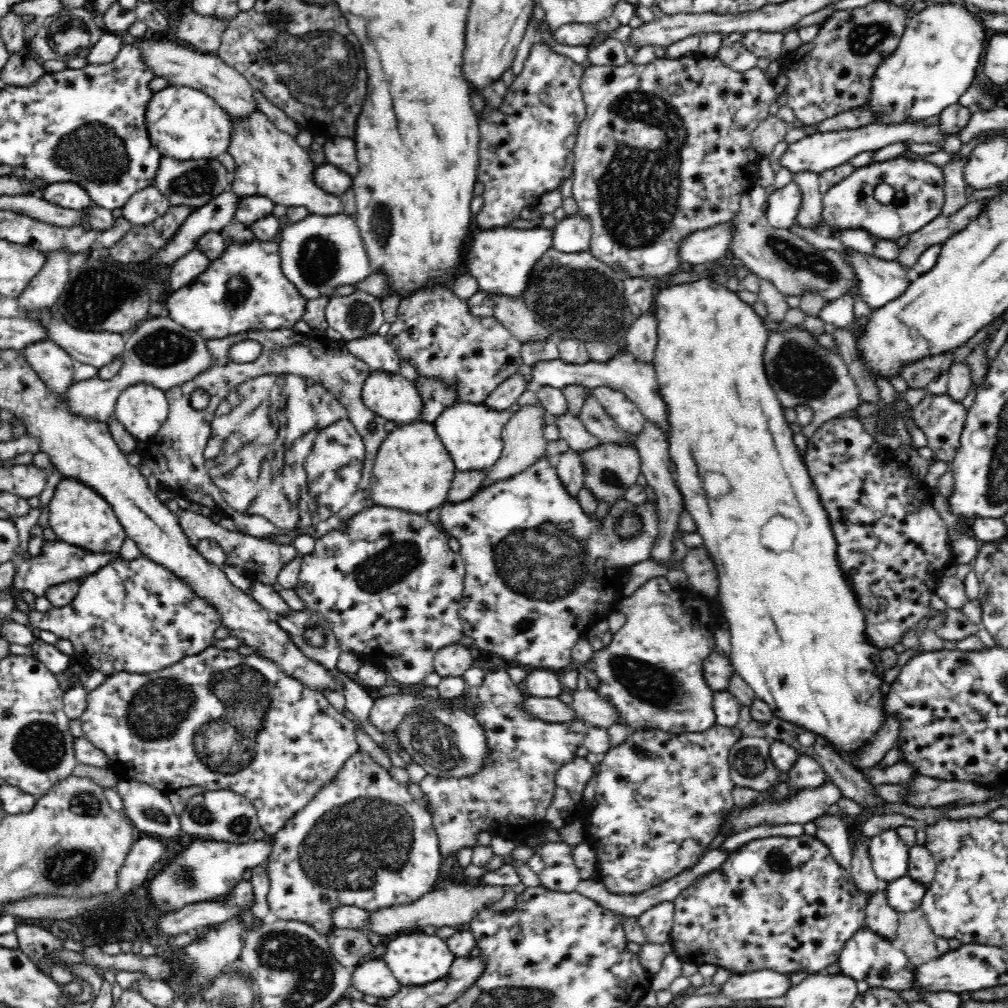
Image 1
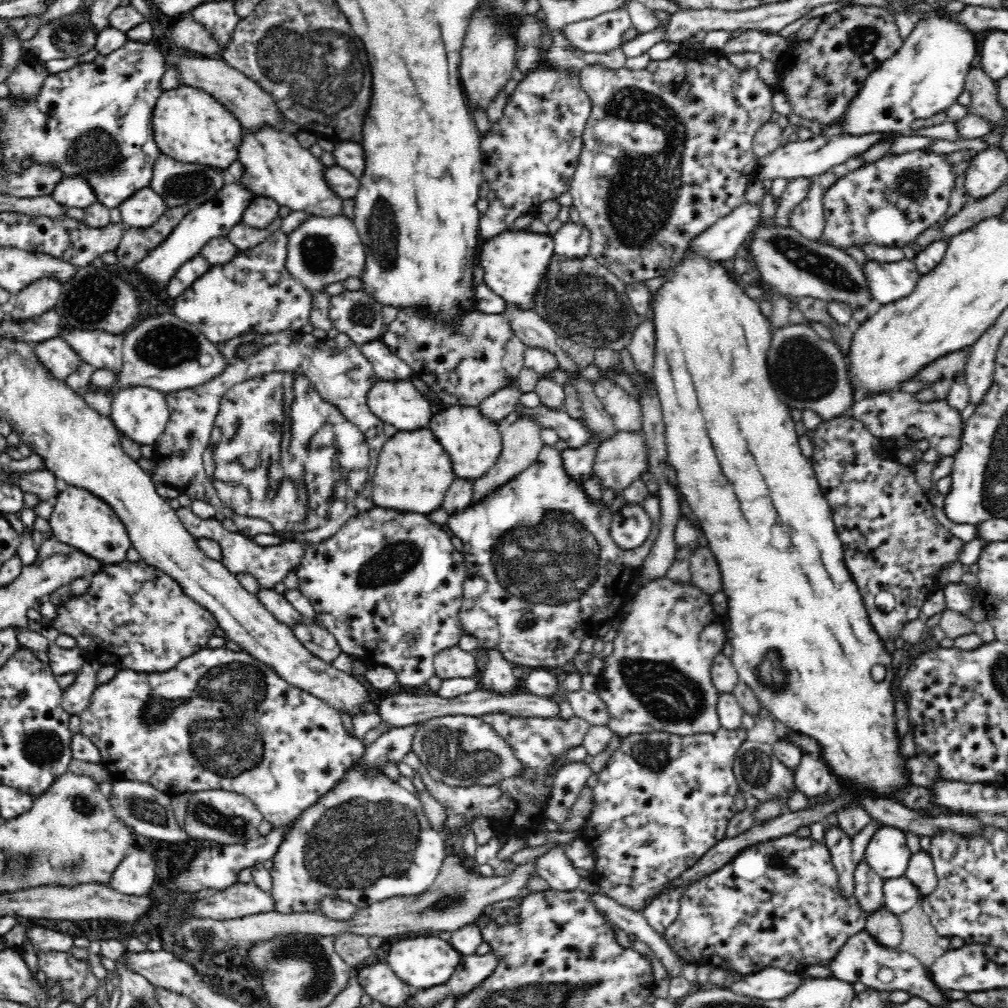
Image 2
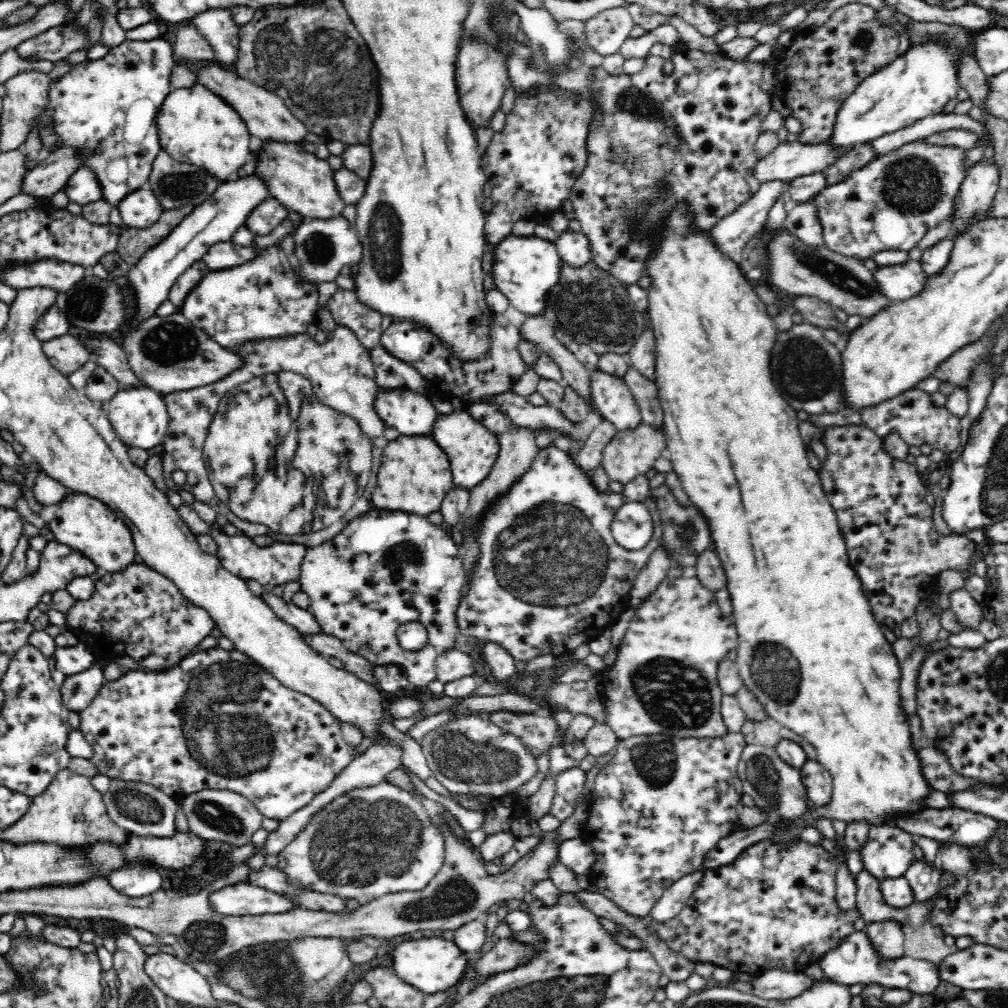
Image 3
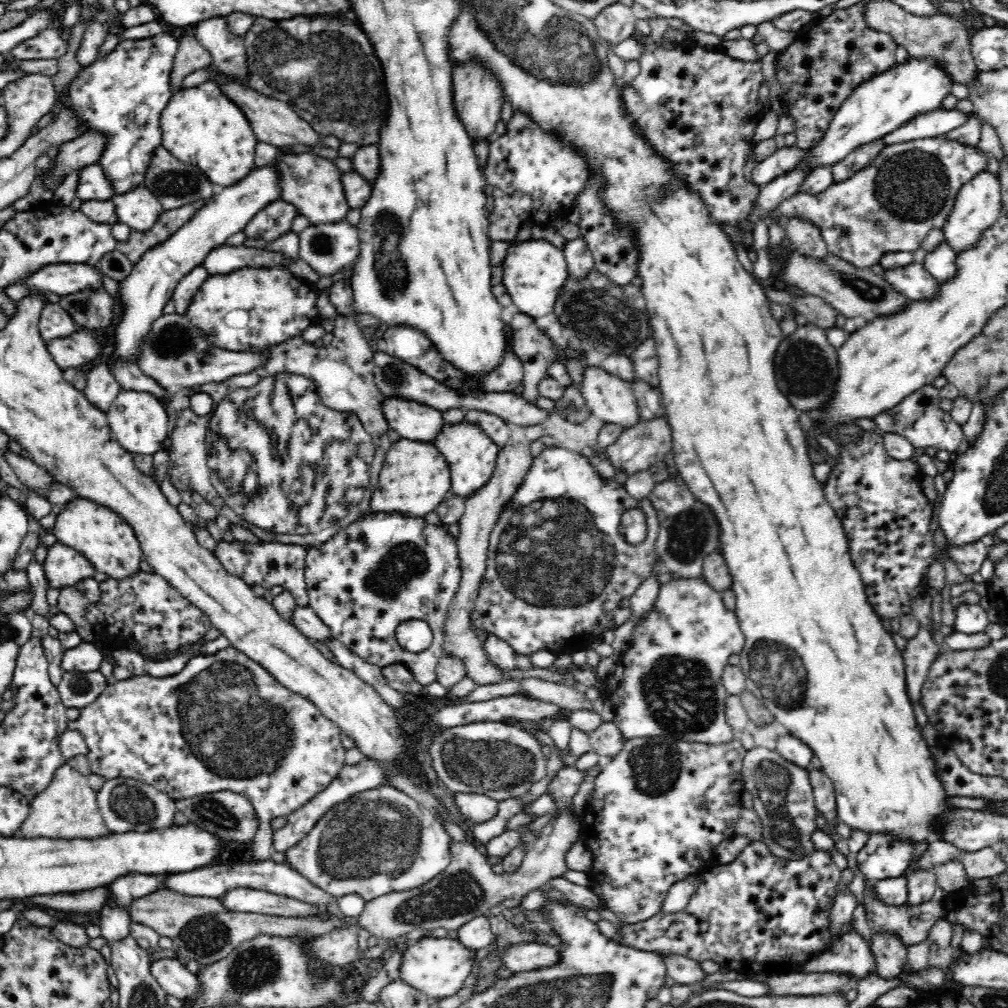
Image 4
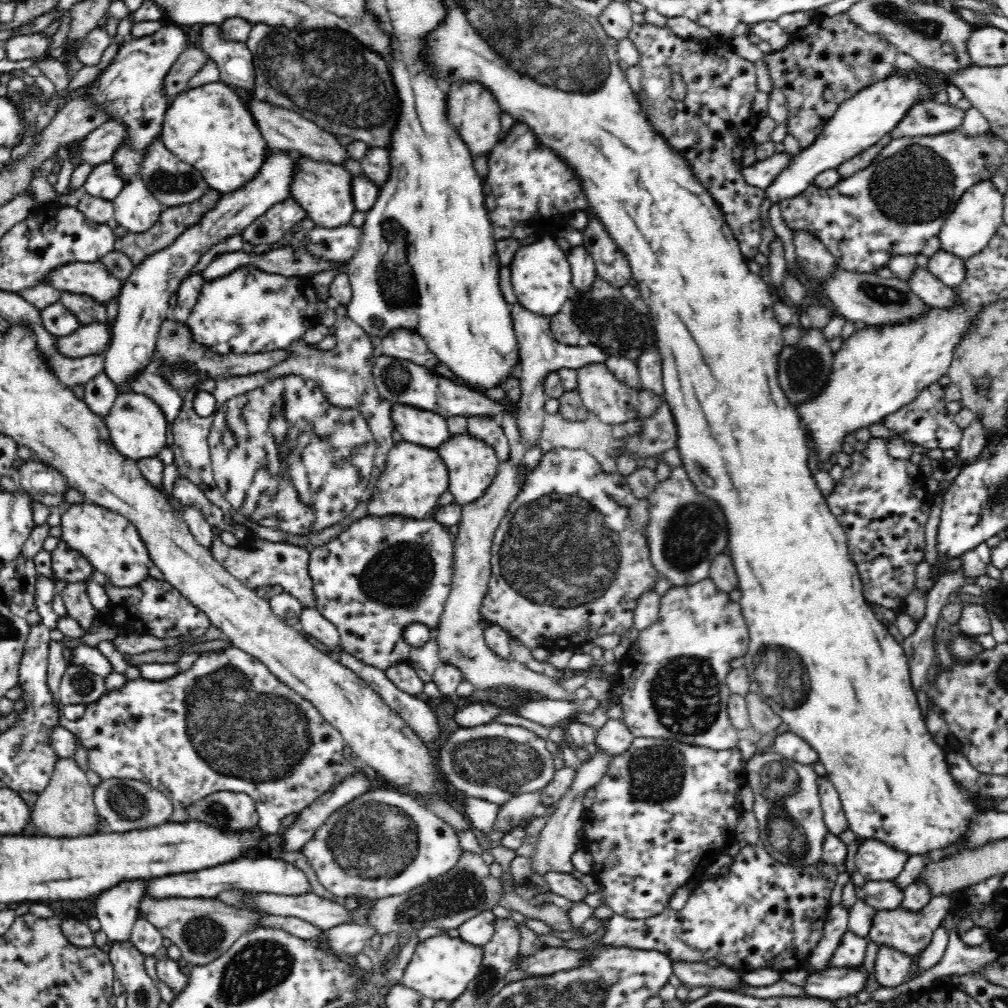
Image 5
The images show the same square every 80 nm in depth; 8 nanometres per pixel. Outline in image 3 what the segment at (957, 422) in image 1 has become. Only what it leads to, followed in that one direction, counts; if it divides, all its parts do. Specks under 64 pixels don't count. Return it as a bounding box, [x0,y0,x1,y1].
[858,390,960,454]

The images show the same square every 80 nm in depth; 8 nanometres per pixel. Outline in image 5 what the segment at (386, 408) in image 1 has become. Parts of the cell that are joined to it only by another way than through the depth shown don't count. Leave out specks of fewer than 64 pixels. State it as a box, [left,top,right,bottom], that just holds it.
[390,404,450,449]

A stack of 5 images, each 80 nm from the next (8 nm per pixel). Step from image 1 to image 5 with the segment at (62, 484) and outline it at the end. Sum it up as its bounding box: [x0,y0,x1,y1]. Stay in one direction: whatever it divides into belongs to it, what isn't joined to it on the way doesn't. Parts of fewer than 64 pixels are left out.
[60,501,148,587]

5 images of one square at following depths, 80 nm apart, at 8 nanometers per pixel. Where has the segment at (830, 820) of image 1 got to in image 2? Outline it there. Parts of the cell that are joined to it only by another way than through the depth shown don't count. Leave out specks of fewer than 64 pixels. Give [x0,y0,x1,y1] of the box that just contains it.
[824,824,857,896]

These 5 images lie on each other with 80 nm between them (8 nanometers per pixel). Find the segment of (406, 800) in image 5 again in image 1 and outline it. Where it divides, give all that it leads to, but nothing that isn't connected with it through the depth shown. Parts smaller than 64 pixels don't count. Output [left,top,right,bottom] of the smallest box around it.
[264,749,442,936]

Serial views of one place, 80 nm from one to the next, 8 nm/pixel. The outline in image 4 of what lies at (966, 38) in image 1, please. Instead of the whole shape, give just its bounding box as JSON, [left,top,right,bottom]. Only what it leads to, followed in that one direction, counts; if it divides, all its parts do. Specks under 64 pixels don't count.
[810,55,952,170]

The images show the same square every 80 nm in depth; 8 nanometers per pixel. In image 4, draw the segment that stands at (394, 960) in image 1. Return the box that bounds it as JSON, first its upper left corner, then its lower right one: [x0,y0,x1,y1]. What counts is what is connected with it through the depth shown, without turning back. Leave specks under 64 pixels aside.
[400,936,475,999]

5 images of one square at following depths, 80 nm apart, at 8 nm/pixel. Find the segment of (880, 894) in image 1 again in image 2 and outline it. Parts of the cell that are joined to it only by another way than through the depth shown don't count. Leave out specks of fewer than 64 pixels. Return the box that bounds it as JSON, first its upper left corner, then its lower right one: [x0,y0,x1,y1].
[865,908,902,949]

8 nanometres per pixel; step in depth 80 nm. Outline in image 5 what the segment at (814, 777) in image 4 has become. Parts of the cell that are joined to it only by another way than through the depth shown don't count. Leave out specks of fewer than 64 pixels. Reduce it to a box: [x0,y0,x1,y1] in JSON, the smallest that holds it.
[816,775,849,835]

